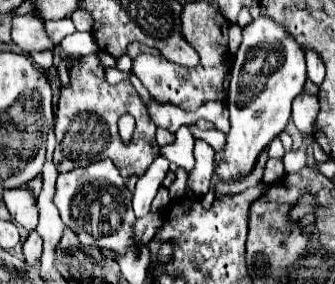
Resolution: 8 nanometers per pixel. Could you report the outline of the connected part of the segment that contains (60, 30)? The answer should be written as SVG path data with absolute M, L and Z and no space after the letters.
M64 17L64 19L60 19L60 21L46 21L44 25L46 25L46 33L48 33L48 37L54 41L54 45L58 45L64 35L76 31L74 23L70 21L68 17Z

